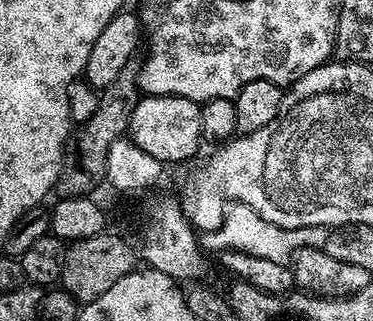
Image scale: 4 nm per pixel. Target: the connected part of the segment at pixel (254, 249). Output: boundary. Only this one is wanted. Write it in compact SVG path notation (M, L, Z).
M235 203L224 212L221 227L214 233L206 234L202 238L201 245L204 250L236 249L237 251L245 251L249 255L261 255L261 259L269 259L273 263L286 265L302 249L324 248L325 229L321 225L286 229L280 225L269 223L269 219L261 219L261 215L257 215L257 211L253 211L253 207Z

